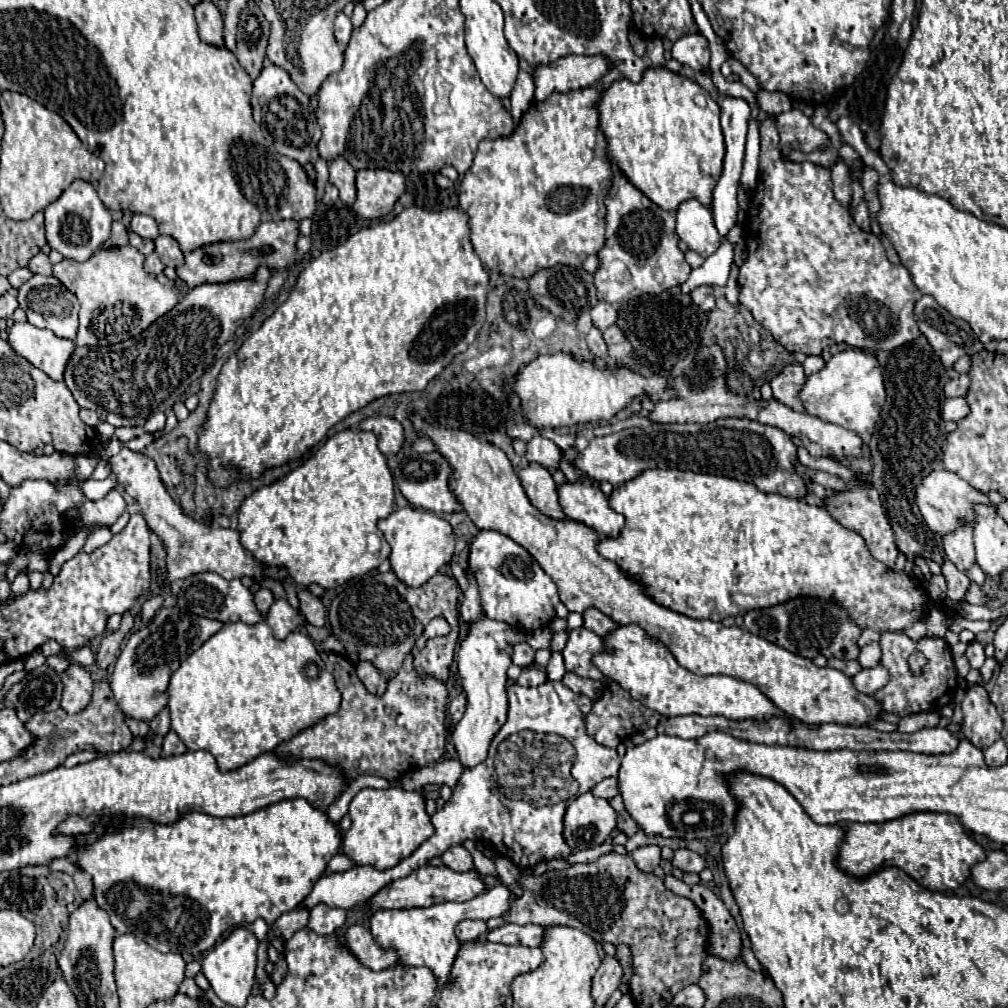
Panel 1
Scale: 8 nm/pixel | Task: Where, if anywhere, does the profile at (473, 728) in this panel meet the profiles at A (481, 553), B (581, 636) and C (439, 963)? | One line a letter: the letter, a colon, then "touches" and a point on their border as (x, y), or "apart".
A: touches (504, 622)
B: apart
C: apart

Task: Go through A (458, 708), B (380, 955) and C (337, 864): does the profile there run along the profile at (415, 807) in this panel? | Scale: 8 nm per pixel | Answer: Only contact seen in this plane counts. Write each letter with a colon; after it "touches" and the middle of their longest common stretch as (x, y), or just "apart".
A: apart
B: apart
C: touches (349, 857)

